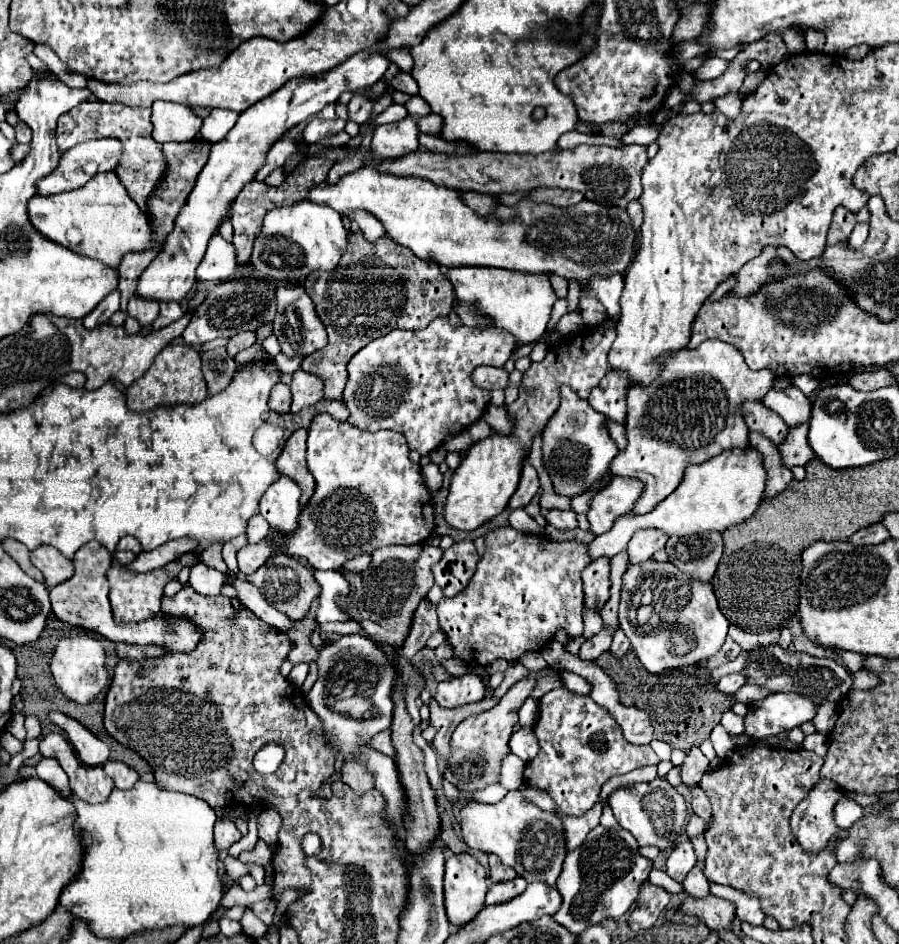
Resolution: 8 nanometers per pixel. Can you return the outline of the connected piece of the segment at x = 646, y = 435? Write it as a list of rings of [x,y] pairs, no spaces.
[[[706,340],[702,342],[698,348],[684,348],[682,352],[674,352],[674,356],[670,356],[670,360],[662,360],[662,372],[658,374],[658,380],[654,380],[654,384],[650,384],[650,388],[638,388],[638,384],[630,384],[628,386],[628,394],[626,394],[626,448],[620,450],[614,460],[610,462],[610,474],[612,476],[622,476],[622,478],[636,478],[644,484],[644,492],[642,496],[636,500],[634,504],[634,510],[632,514],[646,514],[650,510],[656,508],[656,504],[660,504],[668,494],[674,492],[674,488],[680,484],[682,480],[682,474],[684,470],[690,466],[690,464],[702,464],[714,456],[718,456],[722,450],[726,448],[746,448],[748,446],[748,428],[744,424],[744,418],[742,418],[742,404],[746,400],[762,400],[762,396],[772,388],[774,384],[774,374],[772,372],[766,372],[766,370],[750,370],[744,362],[744,356],[730,344],[722,342],[722,340]]]

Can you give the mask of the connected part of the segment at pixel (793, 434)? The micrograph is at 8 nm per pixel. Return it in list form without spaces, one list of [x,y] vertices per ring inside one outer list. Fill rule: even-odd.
[[[806,424],[790,426],[790,436],[786,436],[786,444],[780,444],[782,460],[788,468],[806,466],[814,458],[814,450],[810,448],[806,434],[808,434]]]

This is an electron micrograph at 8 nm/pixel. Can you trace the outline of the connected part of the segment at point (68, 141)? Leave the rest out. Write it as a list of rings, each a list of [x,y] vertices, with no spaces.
[[[80,102],[70,112],[60,116],[56,128],[56,142],[61,152],[78,143],[98,138],[116,138],[122,142],[120,164],[114,172],[122,178],[122,184],[130,192],[130,198],[134,198],[136,204],[146,206],[150,194],[164,180],[166,174],[166,158],[162,154],[162,148],[152,140],[150,134],[148,108],[130,108],[130,106],[126,108],[124,104],[104,104],[104,102]]]

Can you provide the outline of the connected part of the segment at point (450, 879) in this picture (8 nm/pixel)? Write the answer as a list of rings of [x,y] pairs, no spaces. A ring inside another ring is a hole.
[[[454,854],[446,858],[444,904],[450,924],[464,926],[484,906],[488,892],[488,872],[470,854]]]

